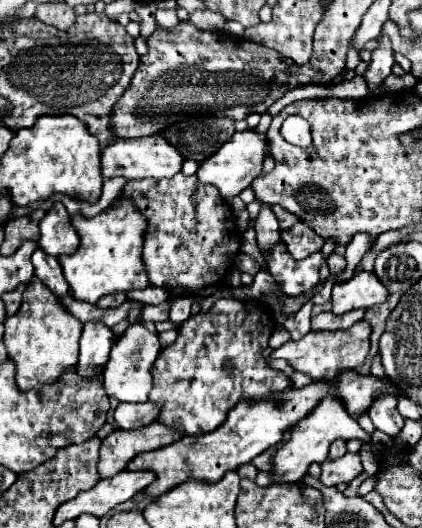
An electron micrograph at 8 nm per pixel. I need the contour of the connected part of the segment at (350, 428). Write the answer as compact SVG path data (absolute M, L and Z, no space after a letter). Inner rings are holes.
M329 397L329 399L323 399L315 407L315 411L305 417L305 421L301 425L293 427L291 439L273 453L273 457L271 457L271 463L273 463L273 481L275 483L297 483L307 473L307 469L309 469L311 463L323 463L327 459L329 445L337 437L343 437L343 439L355 439L355 437L359 437L365 443L371 443L371 437L345 411L345 407L341 407L341 403L337 403L337 399Z

